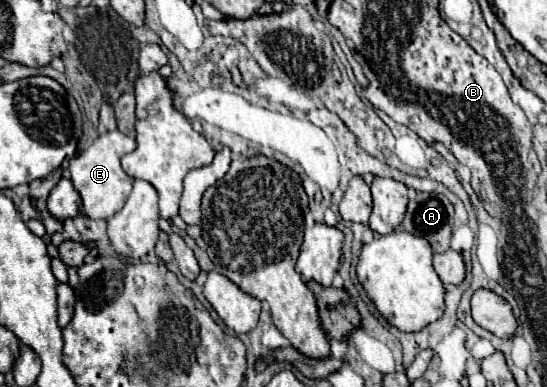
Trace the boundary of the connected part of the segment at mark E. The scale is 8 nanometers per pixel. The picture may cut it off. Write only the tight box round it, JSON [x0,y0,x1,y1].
[69,131,137,219]

